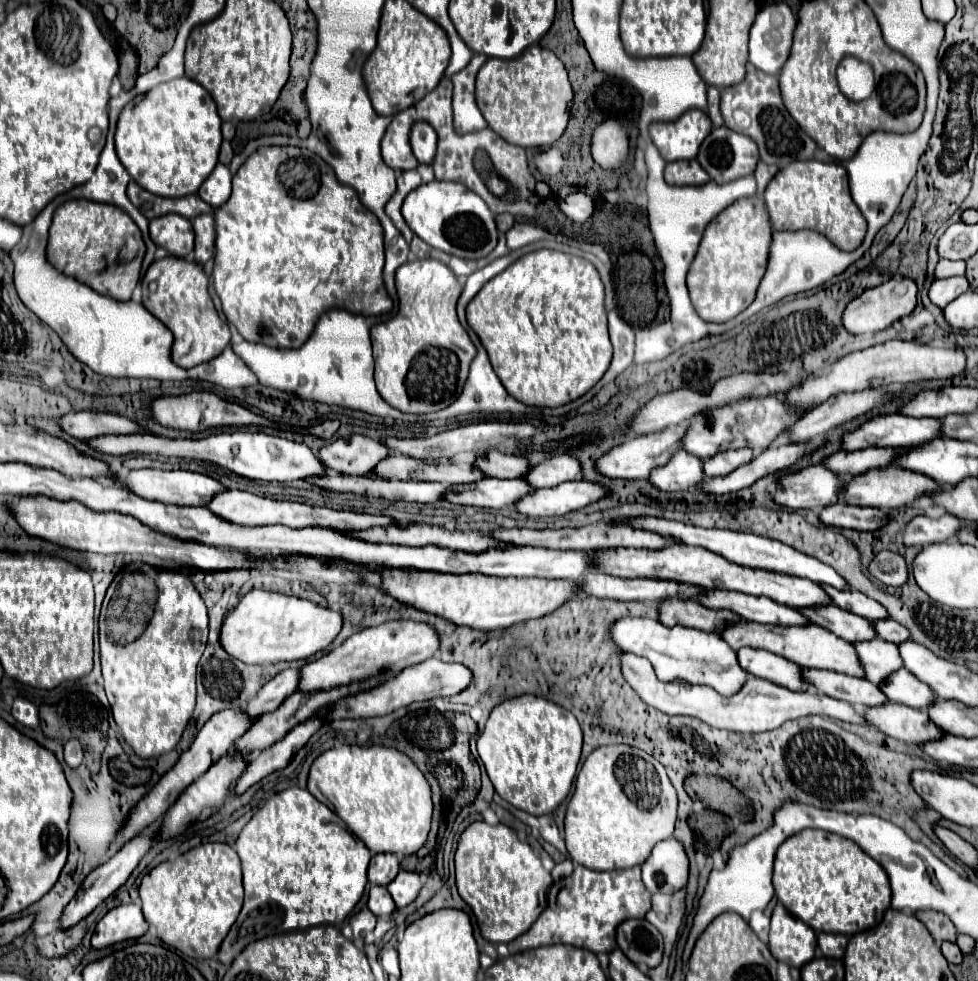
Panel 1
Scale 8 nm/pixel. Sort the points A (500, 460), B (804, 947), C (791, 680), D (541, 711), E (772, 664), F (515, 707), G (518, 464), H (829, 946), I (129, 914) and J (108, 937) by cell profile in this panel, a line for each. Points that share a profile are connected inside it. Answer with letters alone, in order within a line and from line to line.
A G
B
C E
D F
H
I J

